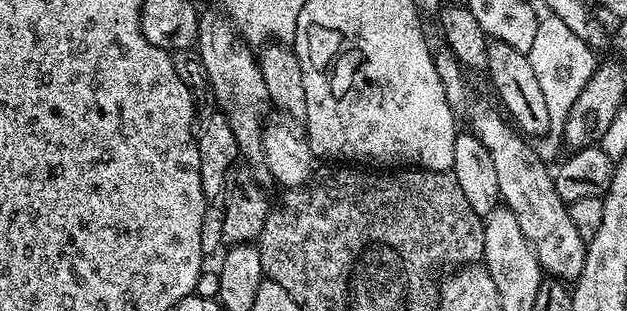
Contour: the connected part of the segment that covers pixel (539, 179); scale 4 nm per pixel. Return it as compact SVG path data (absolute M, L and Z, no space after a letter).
M436 49L434 56L437 76L441 76L441 84L452 110L456 115L463 117L464 114L467 117L467 122L471 125L468 126L470 133L479 138L489 151L489 156L497 167L502 205L511 210L513 216L517 216L517 224L521 224L521 232L525 232L544 271L555 279L578 279L585 264L587 242L581 232L577 232L573 220L569 220L568 203L557 196L552 171L547 171L546 164L535 155L534 148L530 146L531 142L499 110L500 115L482 102L473 91L467 90L467 82L463 79L464 71L449 49Z

